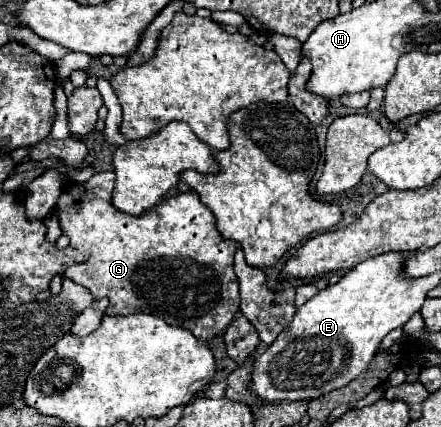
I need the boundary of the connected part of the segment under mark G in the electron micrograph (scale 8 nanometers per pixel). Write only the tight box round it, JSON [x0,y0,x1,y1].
[55,192,239,340]

